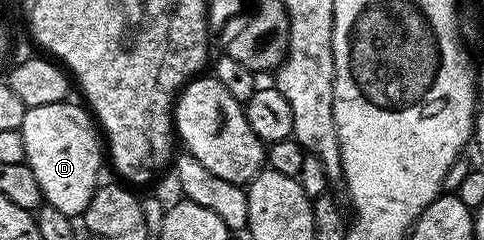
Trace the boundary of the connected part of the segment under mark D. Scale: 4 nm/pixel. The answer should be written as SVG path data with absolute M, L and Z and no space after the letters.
M73 103L26 108L19 131L25 147L25 163L39 182L44 203L77 218L87 210L102 179L103 140L94 117L80 103Z

